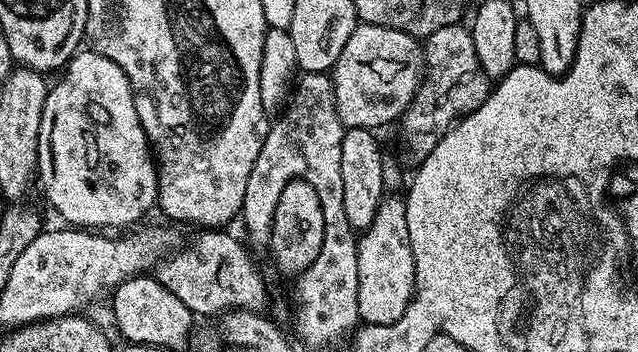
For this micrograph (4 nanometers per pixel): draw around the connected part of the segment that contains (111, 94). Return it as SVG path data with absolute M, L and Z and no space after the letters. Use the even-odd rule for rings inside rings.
M83 48L76 52L62 71L59 83L52 85L47 92L45 108L41 116L41 132L39 133L39 164L37 167L38 181L43 181L43 190L47 193L47 202L64 218L64 223L75 228L90 228L95 232L107 232L110 226L131 226L139 222L152 209L156 209L159 200L159 171L156 159L153 157L153 147L147 141L145 132L141 128L141 120L137 116L135 97L131 91L129 80L113 60L101 56L96 50Z

